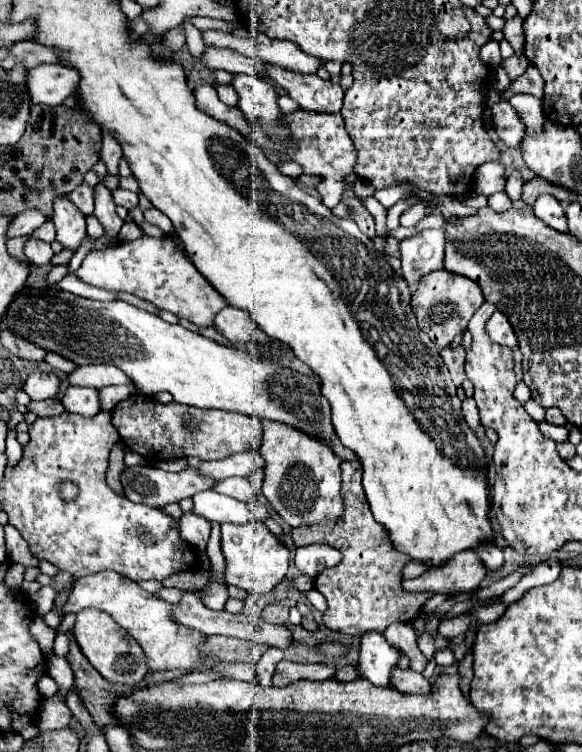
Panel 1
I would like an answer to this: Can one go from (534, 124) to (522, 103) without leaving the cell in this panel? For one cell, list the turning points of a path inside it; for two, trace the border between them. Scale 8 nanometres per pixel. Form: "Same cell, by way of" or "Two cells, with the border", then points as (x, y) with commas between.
Same cell, by way of (534, 110)

